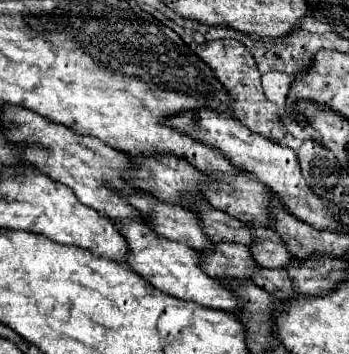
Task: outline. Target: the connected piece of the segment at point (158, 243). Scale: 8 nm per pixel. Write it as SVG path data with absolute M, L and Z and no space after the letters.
M123 221L119 225L121 235L125 237L127 245L129 245L129 267L139 273L145 281L153 283L159 291L175 295L179 299L187 299L187 301L195 301L203 307L209 309L221 309L227 313L239 313L241 301L233 295L231 289L227 289L225 285L221 285L217 279L209 277L203 267L201 267L201 255L177 241L165 239L165 237L157 237L155 231L151 231L147 225L139 223L139 221Z

